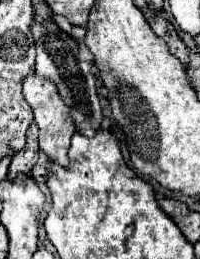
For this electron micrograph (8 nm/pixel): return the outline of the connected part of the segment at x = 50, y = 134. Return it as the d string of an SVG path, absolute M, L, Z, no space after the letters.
M31 75L31 77L25 77L25 81L23 81L23 97L35 113L35 123L39 125L39 147L41 147L41 151L49 157L49 161L55 161L61 167L67 167L69 165L67 151L69 151L71 137L75 133L75 127L69 119L69 107L63 103L57 87L51 81L41 79L39 75Z

